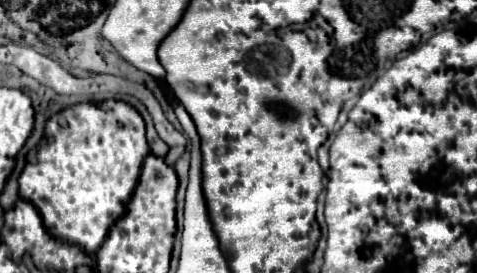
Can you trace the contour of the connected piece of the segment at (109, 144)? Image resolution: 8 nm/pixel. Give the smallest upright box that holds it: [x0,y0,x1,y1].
[19,101,149,253]

